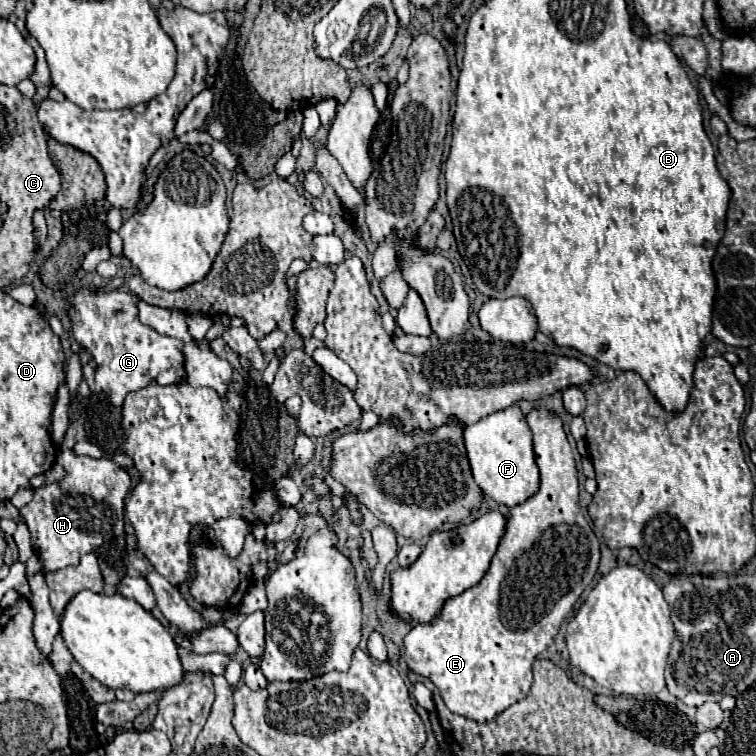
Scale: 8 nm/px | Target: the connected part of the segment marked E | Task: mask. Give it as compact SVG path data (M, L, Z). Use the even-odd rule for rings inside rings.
M532 410L528 414L528 424L534 432L534 454L540 468L538 492L510 508L506 532L484 578L460 596L450 598L432 626L416 624L404 636L404 660L408 668L432 680L450 712L474 722L490 722L508 706L526 698L532 684L534 658L554 642L562 620L592 582L600 560L600 542L580 514L578 472L562 420L548 410Z

